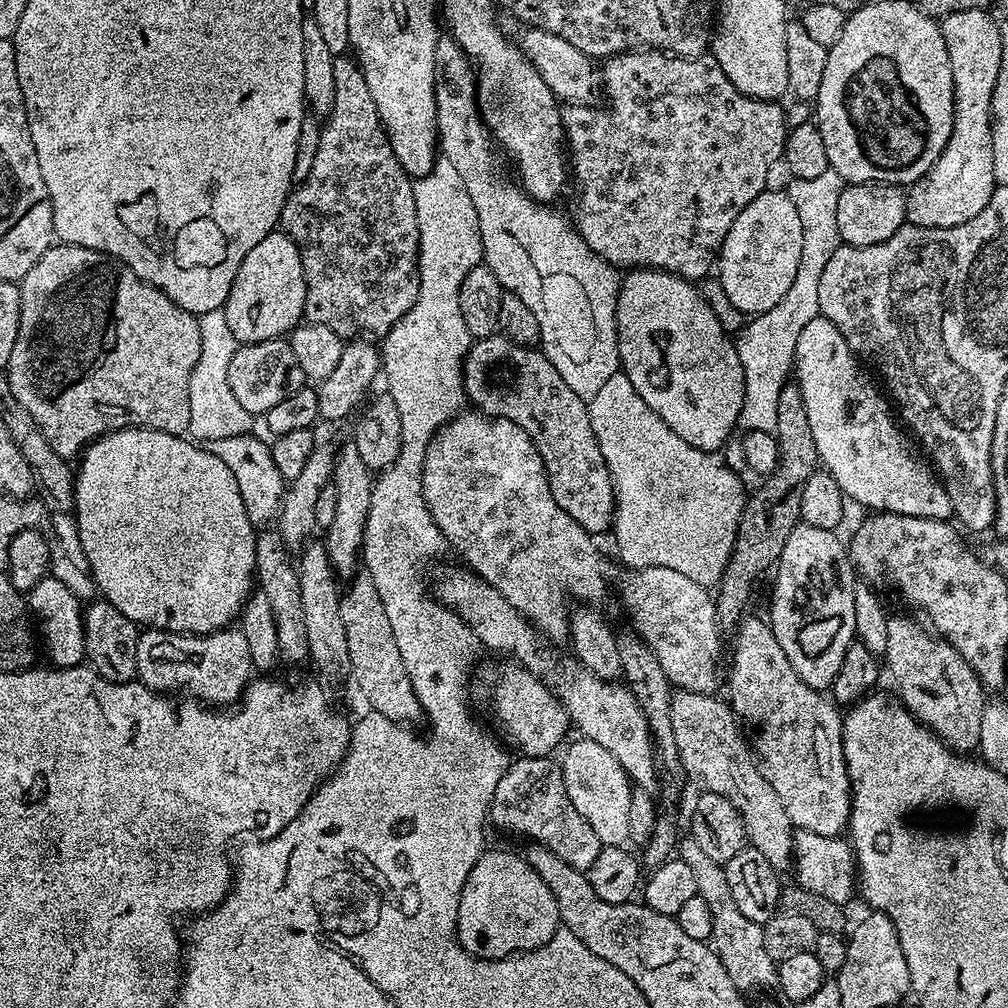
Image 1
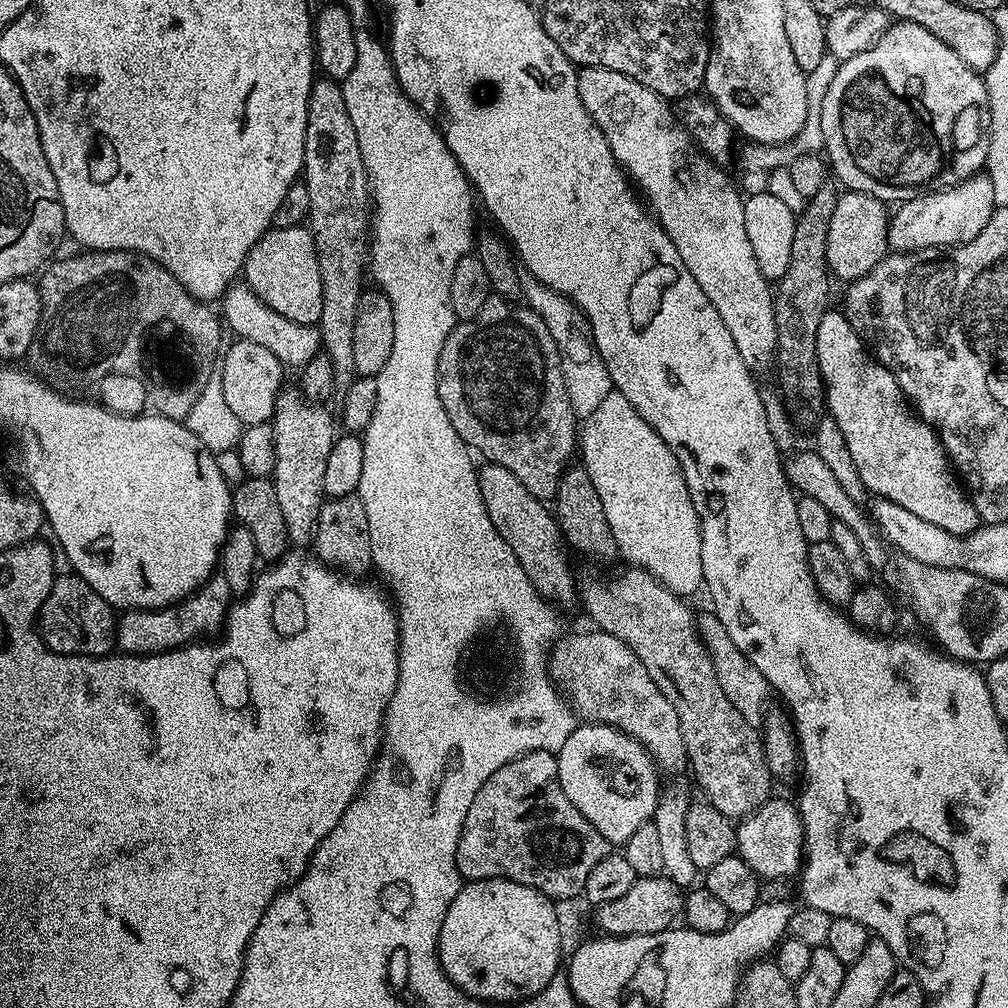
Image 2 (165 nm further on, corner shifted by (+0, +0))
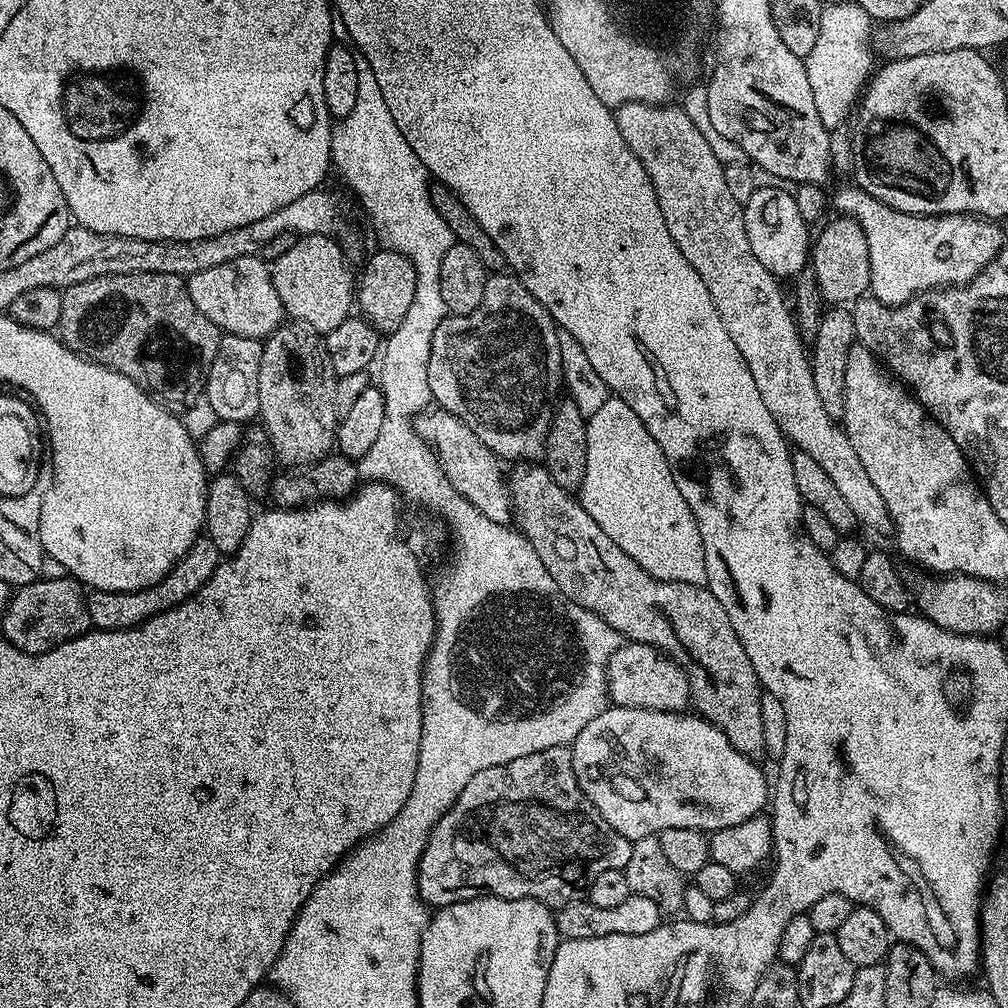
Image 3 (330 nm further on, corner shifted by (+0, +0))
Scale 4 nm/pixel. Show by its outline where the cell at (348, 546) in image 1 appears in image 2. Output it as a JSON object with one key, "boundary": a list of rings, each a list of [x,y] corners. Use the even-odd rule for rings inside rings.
{"boundary":[[[327,78],[312,81],[302,183],[310,194],[307,223],[316,243],[316,257],[322,274],[320,342],[332,363],[336,392],[343,394],[356,376],[354,318],[358,318],[362,291],[360,279],[366,276],[366,265],[370,260],[370,189],[362,150],[358,150],[358,134],[354,134],[350,114],[346,114],[342,87]]]}

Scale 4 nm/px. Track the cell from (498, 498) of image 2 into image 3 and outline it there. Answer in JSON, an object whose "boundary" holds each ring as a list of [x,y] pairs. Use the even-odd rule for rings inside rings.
{"boundary":[[[429,406],[418,413],[414,427],[416,433],[432,447],[450,486],[454,486],[462,498],[478,506],[478,510],[482,510],[490,522],[508,524],[512,520],[512,495],[508,492],[506,472],[500,469],[501,461],[489,450],[486,442],[482,442],[482,438],[478,438],[478,434],[466,426],[466,422],[445,408]]]}

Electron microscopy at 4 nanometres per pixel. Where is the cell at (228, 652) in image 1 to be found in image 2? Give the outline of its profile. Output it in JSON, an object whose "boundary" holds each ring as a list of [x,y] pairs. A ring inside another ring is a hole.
{"boundary":[[[213,574],[209,576],[208,581],[205,584],[201,584],[196,591],[191,592],[187,598],[184,600],[180,600],[176,604],[171,604],[170,606],[166,606],[165,608],[138,608],[135,610],[124,610],[119,613],[117,622],[116,622],[116,643],[118,645],[119,651],[124,654],[131,654],[134,656],[150,656],[154,652],[168,652],[172,648],[180,648],[184,644],[191,644],[193,642],[199,641],[201,638],[207,637],[209,634],[207,632],[212,632],[215,630],[223,629],[227,618],[228,618],[228,610],[232,607],[234,603],[234,597],[232,595],[232,591],[230,590],[230,582],[226,582],[226,578],[219,574]]]}

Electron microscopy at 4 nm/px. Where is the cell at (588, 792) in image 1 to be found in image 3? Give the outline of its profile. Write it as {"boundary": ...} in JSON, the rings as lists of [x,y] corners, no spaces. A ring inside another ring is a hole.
{"boundary":[[[610,706],[583,728],[582,734],[578,734],[578,738],[572,741],[570,747],[578,786],[582,786],[586,798],[590,798],[590,802],[596,807],[598,814],[602,814],[602,818],[606,818],[606,822],[610,822],[610,826],[614,826],[614,830],[618,830],[618,834],[622,834],[627,840],[635,841],[647,836],[655,836],[671,828],[697,828],[698,831],[709,834],[718,830],[726,830],[728,826],[738,826],[750,818],[761,815],[770,800],[770,780],[769,777],[768,780],[764,777],[764,772],[760,769],[761,765],[757,761],[751,760],[746,754],[739,752],[730,742],[730,738],[726,738],[726,734],[722,734],[722,730],[718,726],[714,726],[703,716],[693,714],[688,710],[663,712],[662,710]]]}

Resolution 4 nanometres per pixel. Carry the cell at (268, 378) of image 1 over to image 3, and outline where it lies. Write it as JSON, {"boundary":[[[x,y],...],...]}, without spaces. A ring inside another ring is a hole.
{"boundary":[[[221,335],[220,345],[214,354],[213,365],[206,375],[203,395],[214,408],[220,420],[255,421],[260,411],[258,402],[258,366],[262,362],[263,343],[245,336]]]}

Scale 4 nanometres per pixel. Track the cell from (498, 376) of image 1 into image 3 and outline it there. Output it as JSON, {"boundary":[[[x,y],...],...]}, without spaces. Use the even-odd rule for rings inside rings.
{"boundary":[[[489,275],[482,306],[469,316],[445,316],[434,330],[428,381],[433,401],[466,422],[501,461],[539,461],[562,392],[558,325],[517,276]]]}

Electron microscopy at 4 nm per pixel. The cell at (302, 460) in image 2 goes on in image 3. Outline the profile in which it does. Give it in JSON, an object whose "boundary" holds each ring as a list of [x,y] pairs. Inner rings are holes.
{"boundary":[[[285,322],[263,341],[262,362],[258,366],[259,419],[268,431],[277,461],[284,466],[303,466],[329,455],[336,443],[338,417],[334,406],[337,377],[332,370],[323,339],[304,324]]]}

